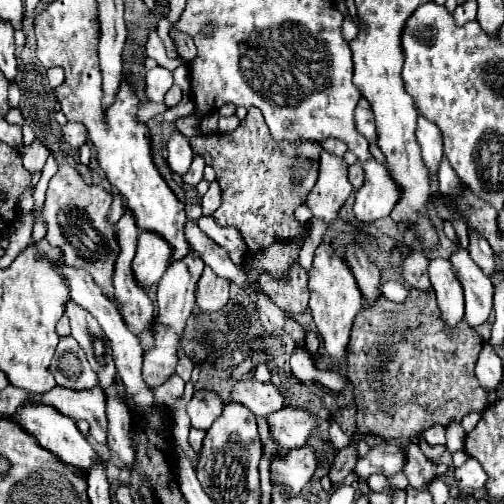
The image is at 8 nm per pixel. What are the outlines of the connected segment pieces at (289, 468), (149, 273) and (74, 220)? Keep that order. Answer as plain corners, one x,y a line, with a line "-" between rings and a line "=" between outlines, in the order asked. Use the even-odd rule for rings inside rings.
312,446
290,450
286,456
272,462
272,482
284,484
290,492
300,492
318,468
318,454
=
138,234
138,248
132,260
132,274
138,286
148,288
160,282
168,268
166,254
170,254
170,246
166,246
162,238
154,238
154,234
=
62,164
54,174
54,178
50,180
42,214
48,224
46,240
50,242
50,246
62,250
62,258
68,266
82,266
90,270
94,282
102,288
102,292
110,300
114,300
112,274
120,248
118,242
114,242
114,232
110,230
110,224
106,222
108,208
110,208
110,194
102,186
86,184
74,166

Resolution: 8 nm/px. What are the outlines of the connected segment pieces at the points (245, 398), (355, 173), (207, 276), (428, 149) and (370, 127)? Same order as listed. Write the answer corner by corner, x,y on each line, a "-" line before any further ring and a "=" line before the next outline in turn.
244,374
230,390
230,402
246,406
254,416
268,416
282,410
282,396
274,384
262,384
=
356,162
354,166
350,166
350,184
354,186
354,190
358,190
364,184
364,168
360,162
=
204,266
204,274
198,280
196,288
196,302
202,312
216,312
228,302
228,286
226,278
214,274
208,266
=
418,118
418,128
416,128
416,138
422,146
422,158
428,166
430,172
438,172
438,164
444,156
442,148
442,134
438,134
438,128
432,122
426,122
426,118
=
360,98
356,112
354,112
354,122
356,122
356,130
368,140
374,142
376,140
376,126
374,126
374,114
370,114
370,104

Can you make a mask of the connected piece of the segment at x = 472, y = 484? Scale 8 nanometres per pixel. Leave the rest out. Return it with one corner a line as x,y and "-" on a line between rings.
468,458
464,466
454,470
454,474
456,474
456,486
460,490
466,490
466,488
482,490
486,486
486,480
488,480
488,474
480,466
480,462
474,458

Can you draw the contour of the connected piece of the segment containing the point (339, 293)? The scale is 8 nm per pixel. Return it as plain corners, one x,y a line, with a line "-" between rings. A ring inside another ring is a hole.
320,244
314,252
314,262
312,262
312,268
308,270
308,290
310,290
310,304
308,306
312,312
312,320
316,324
316,330
322,338
324,350
336,360
344,358
346,346
350,340
352,322
356,318
356,312
362,308
362,294
358,290
352,270
332,250
330,244

